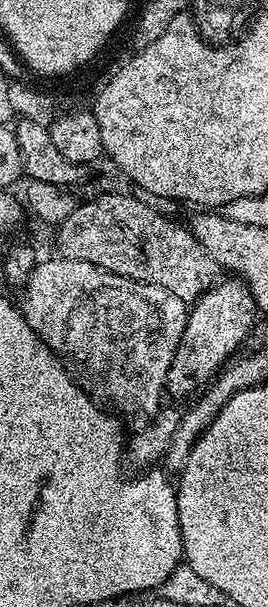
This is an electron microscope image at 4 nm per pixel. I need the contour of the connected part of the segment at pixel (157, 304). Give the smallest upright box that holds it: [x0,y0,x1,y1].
[22,257,189,429]

